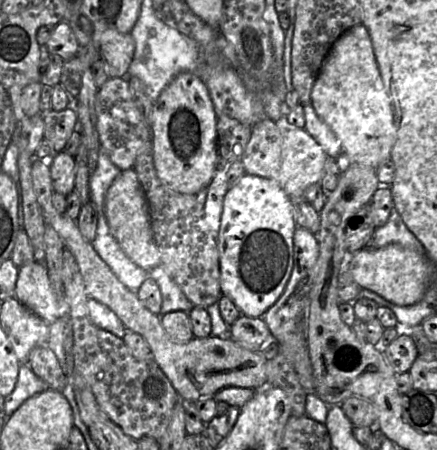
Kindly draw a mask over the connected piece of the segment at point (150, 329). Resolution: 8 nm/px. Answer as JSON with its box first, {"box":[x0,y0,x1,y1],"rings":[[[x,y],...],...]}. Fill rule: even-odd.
{"box":[32,160,267,402],"rings":[[[34,160],[32,180],[38,203],[48,222],[60,235],[67,250],[76,261],[82,275],[86,293],[110,308],[121,320],[125,328],[140,334],[150,352],[173,388],[183,401],[196,402],[212,398],[212,395],[227,387],[257,389],[267,382],[267,359],[260,354],[245,349],[226,336],[193,337],[187,342],[176,343],[162,327],[157,314],[145,307],[136,294],[126,288],[97,256],[94,248],[84,240],[77,226],[70,226],[67,218],[60,218],[54,206],[54,190],[51,172],[43,162]]]}

